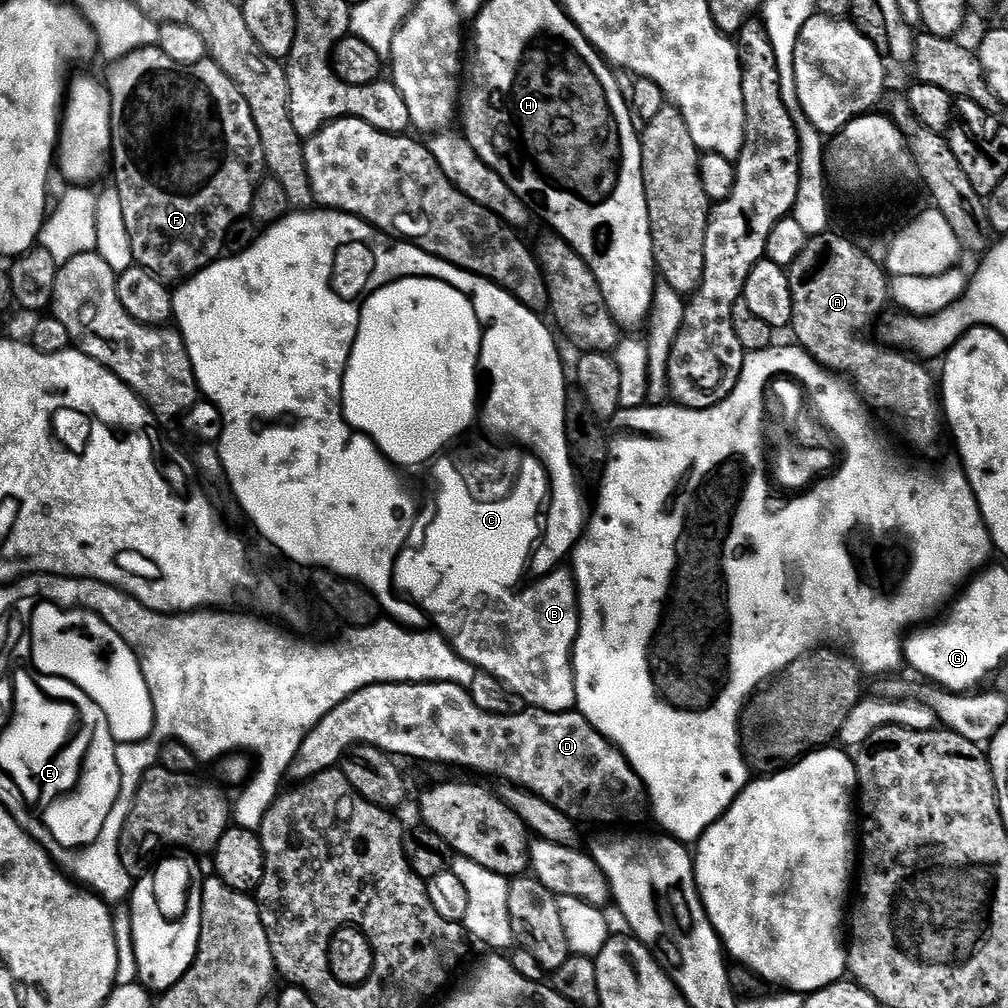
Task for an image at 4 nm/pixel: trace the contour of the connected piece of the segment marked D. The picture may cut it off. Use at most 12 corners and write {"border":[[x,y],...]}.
{"border":[[371,684],[293,781],[362,744],[501,776],[577,822],[650,812],[579,710],[499,716],[459,684]]}

